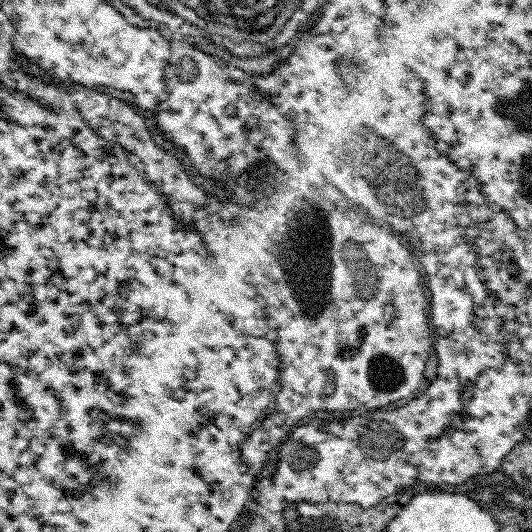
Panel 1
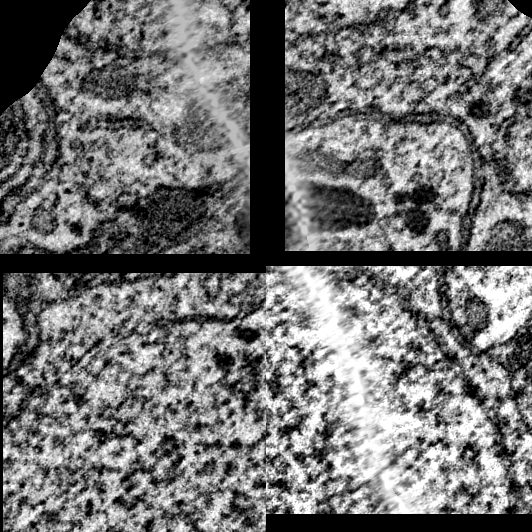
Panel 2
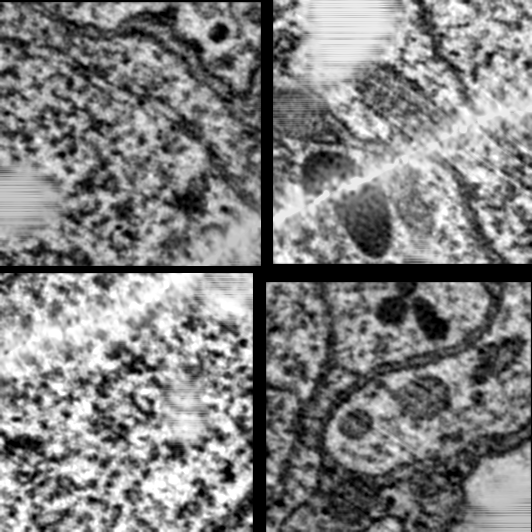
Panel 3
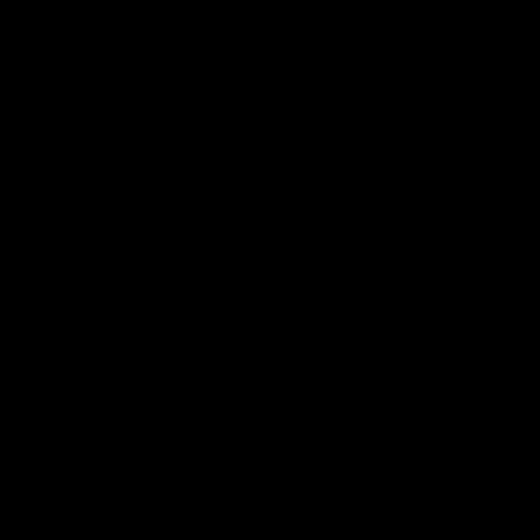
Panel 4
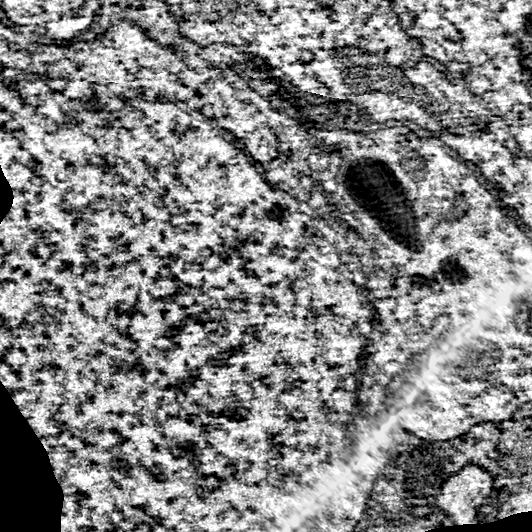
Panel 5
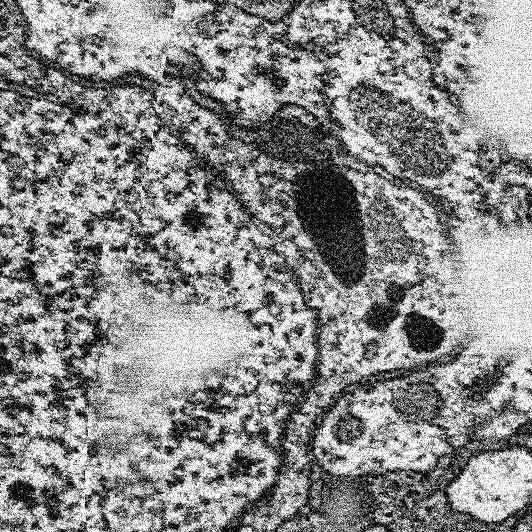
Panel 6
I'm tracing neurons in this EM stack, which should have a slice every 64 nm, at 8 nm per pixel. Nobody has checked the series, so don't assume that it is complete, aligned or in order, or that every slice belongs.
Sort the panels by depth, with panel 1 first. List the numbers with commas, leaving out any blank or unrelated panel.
1, 6, 3, 2, 5

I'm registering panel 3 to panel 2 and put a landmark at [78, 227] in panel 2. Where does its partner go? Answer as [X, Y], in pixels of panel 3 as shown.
[221, 32]

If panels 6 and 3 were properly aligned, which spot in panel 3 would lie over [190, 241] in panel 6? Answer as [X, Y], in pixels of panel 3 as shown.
[184, 226]

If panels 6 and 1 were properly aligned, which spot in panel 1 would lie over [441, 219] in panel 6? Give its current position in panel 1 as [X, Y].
[414, 259]

